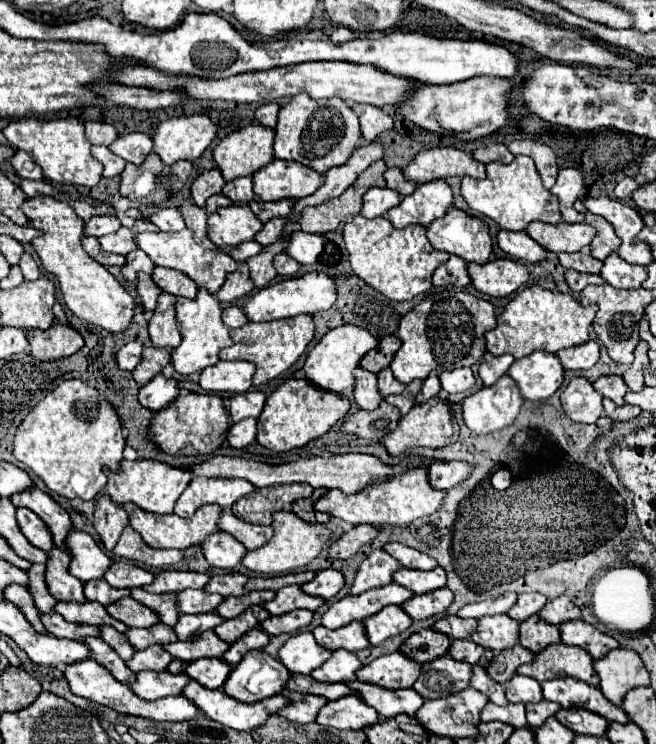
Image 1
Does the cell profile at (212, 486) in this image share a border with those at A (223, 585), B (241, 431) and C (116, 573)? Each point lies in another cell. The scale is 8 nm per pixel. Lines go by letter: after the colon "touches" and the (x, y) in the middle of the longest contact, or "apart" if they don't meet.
A: apart
B: apart
C: apart

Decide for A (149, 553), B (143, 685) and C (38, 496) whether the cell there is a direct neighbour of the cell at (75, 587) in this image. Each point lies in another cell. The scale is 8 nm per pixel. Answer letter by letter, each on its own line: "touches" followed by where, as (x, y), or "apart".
A: apart
B: apart
C: touches (60, 548)

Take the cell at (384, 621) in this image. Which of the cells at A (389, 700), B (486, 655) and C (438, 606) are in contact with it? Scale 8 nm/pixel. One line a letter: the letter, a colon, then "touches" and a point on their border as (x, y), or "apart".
A: apart
B: apart
C: touches (406, 613)

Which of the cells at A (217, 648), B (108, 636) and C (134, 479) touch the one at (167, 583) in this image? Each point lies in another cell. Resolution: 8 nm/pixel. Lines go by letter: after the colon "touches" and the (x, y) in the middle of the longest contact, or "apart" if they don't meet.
A: apart
B: apart
C: apart

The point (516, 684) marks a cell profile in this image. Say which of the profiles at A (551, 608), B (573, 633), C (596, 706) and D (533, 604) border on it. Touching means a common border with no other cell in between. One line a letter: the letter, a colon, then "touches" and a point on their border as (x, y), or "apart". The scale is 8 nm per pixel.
A: apart
B: apart
C: touches (541, 690)
D: apart

